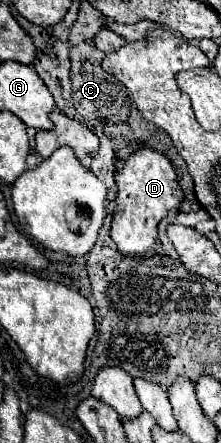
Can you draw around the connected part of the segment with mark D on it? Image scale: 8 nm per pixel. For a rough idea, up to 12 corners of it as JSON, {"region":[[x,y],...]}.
{"region":[[135,150],[115,174],[111,238],[151,258],[183,192],[171,160]]}

